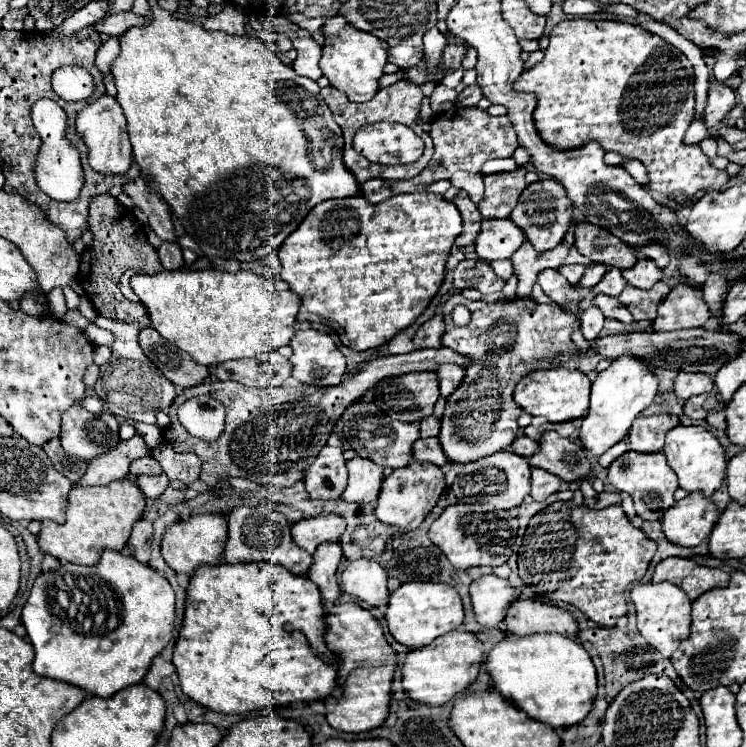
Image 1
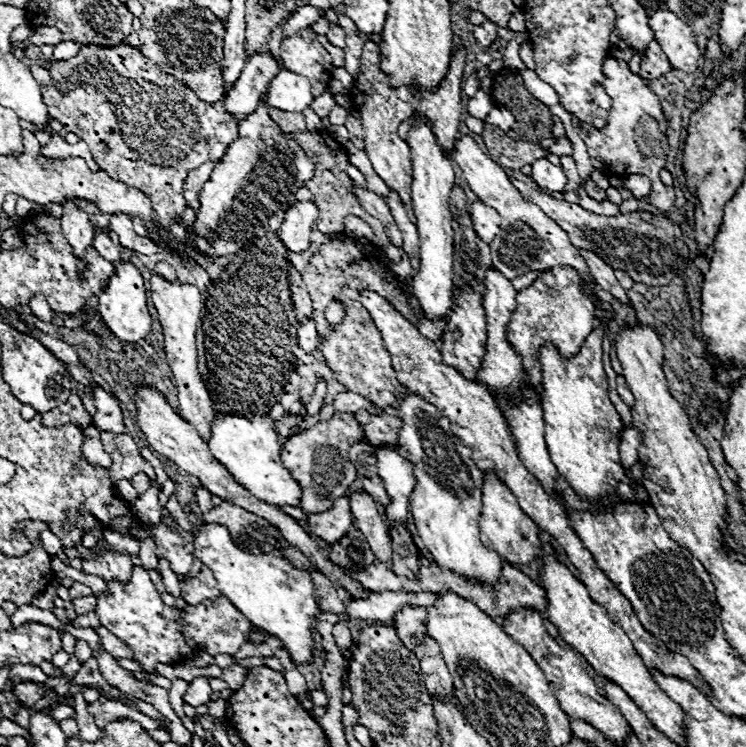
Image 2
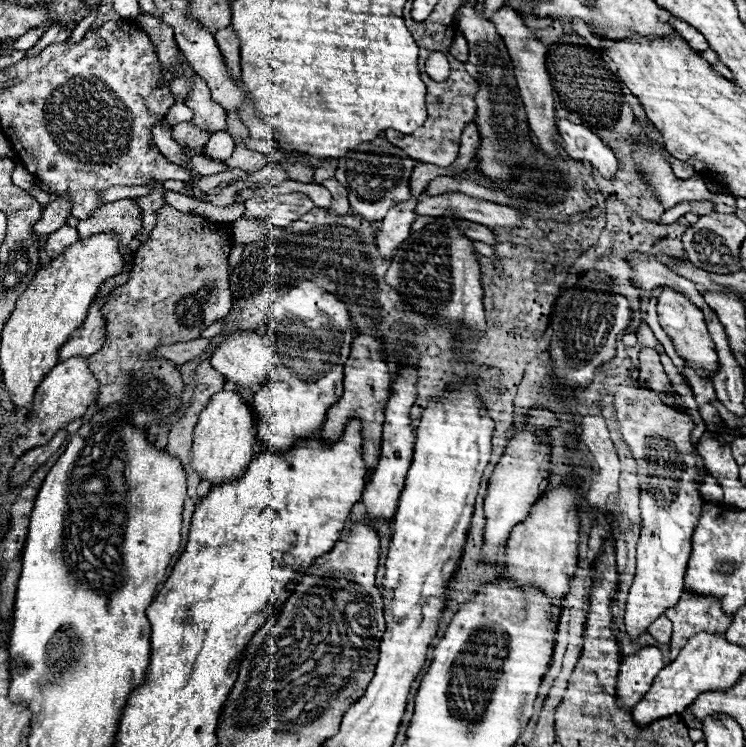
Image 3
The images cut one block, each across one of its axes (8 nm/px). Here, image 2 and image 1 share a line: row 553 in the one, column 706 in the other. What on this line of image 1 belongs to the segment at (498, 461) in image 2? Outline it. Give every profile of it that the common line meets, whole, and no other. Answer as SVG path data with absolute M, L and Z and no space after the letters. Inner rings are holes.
M666 558L656 564L652 582L662 582L668 580L690 596L690 600L696 600L700 594L704 594L710 588L716 586L726 586L728 574L720 568L708 568L700 566L690 558Z

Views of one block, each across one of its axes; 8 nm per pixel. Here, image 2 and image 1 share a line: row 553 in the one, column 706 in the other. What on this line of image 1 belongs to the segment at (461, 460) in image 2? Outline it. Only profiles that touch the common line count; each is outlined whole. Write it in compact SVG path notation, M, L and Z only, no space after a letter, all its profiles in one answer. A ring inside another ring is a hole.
M676 426L666 434L664 454L668 458L670 468L676 472L680 488L694 492L702 490L706 496L712 496L726 478L726 450L716 438L714 432L704 426Z

